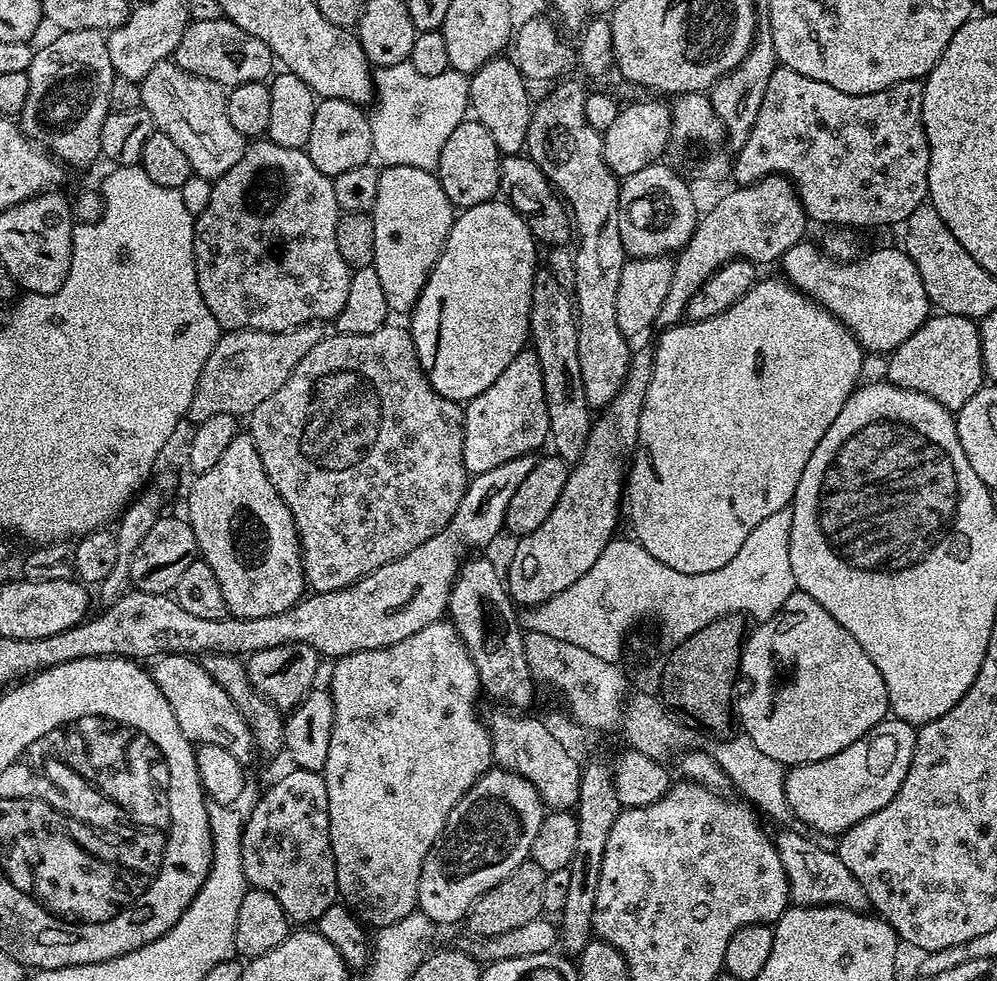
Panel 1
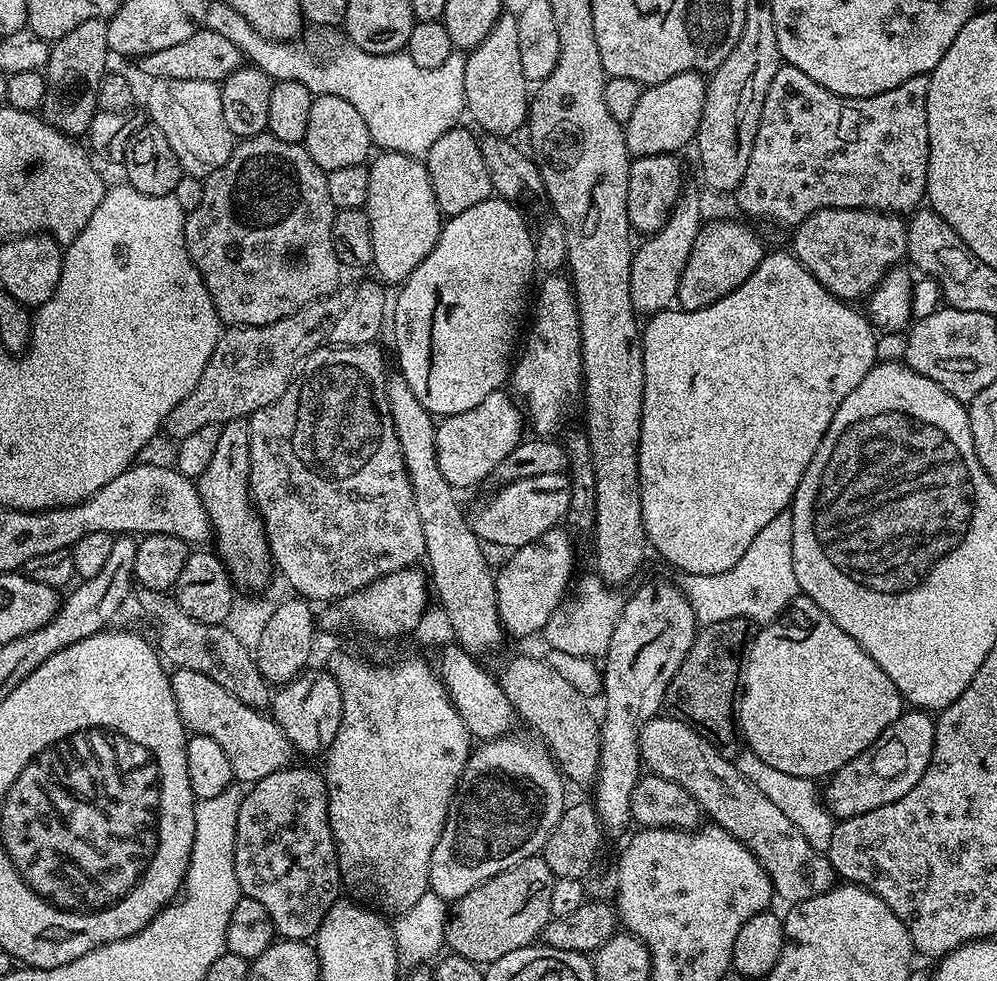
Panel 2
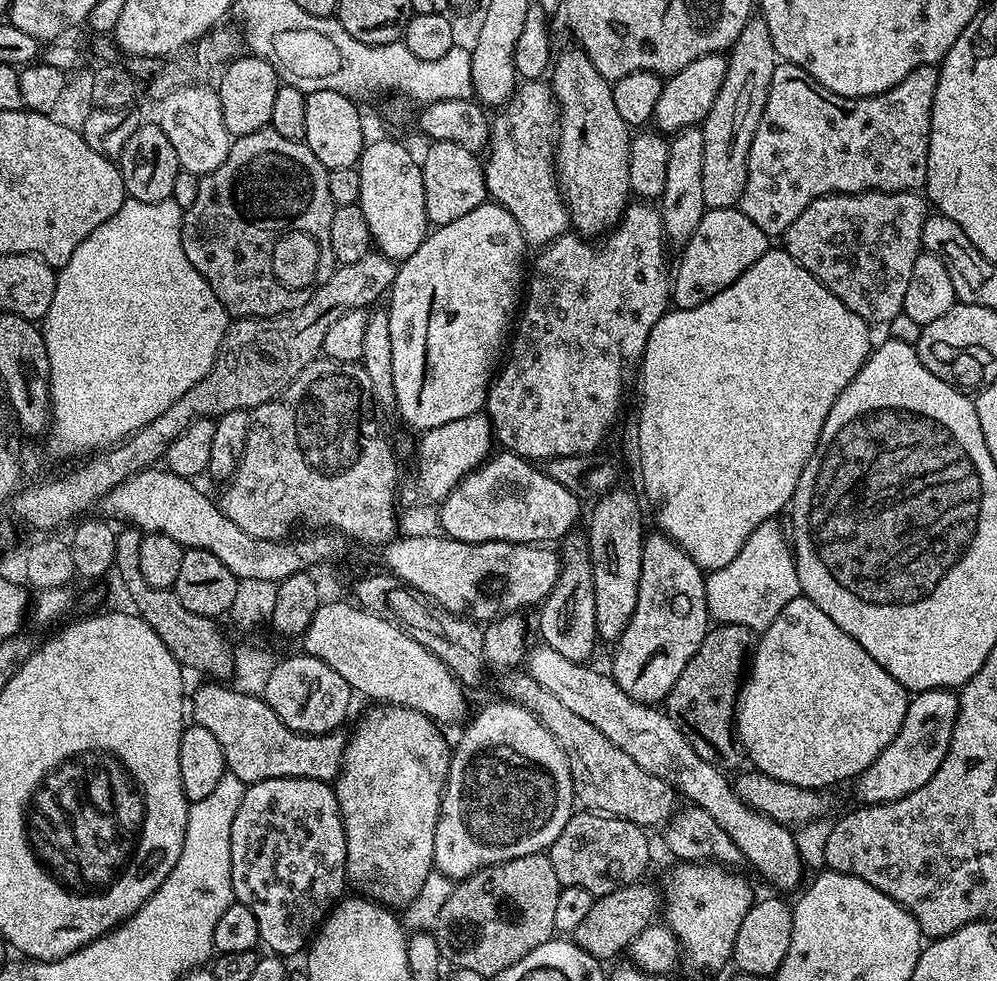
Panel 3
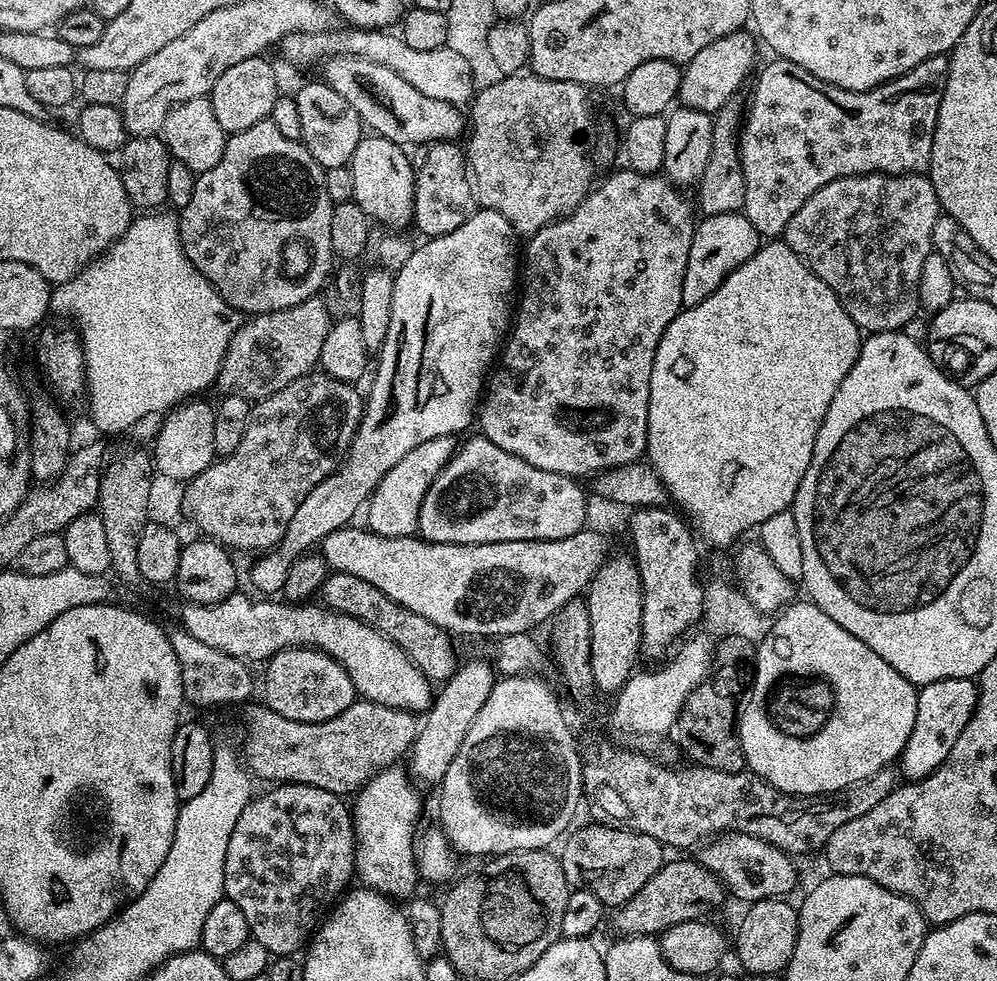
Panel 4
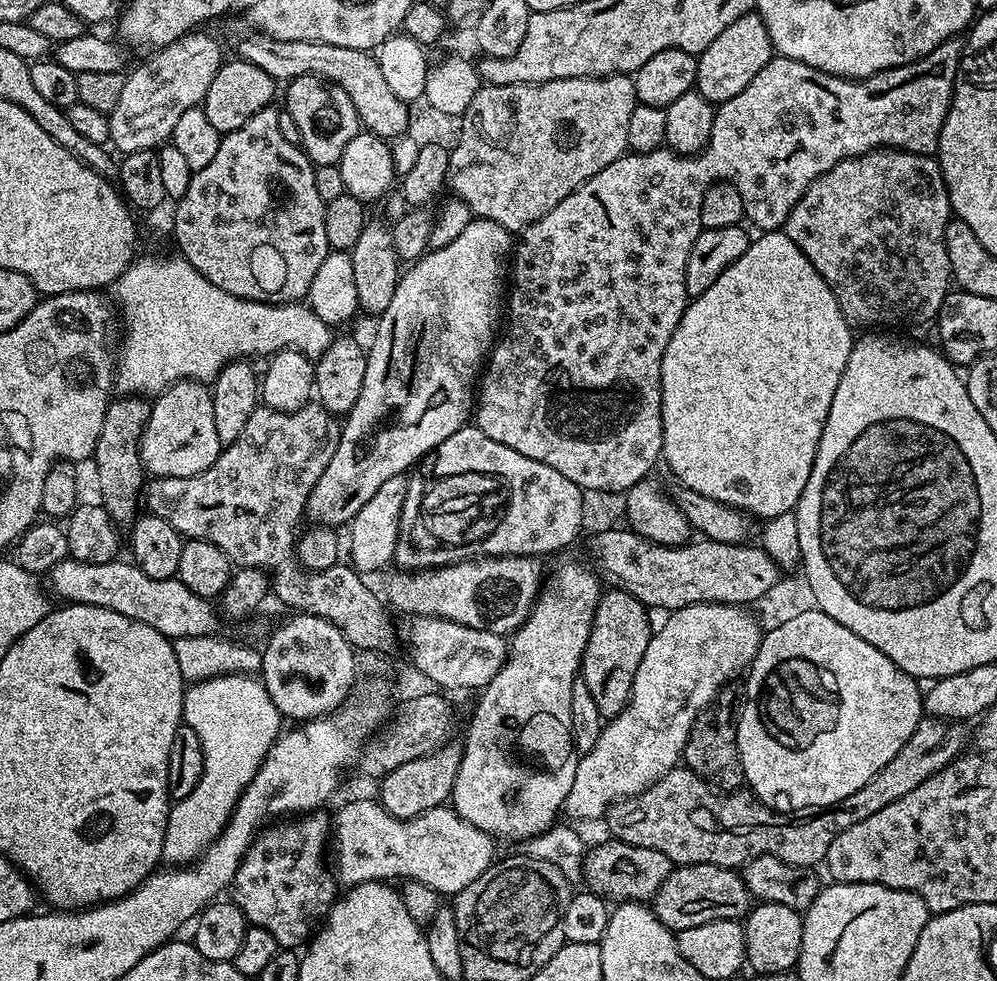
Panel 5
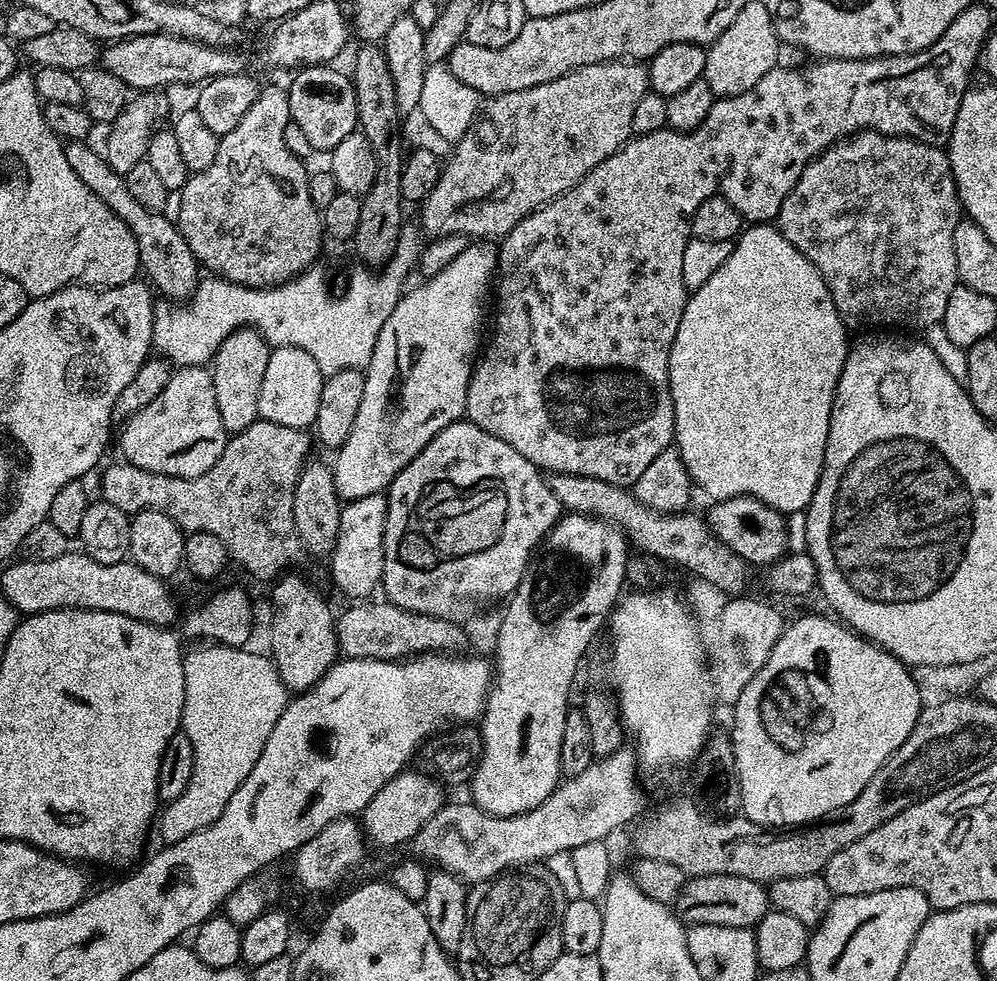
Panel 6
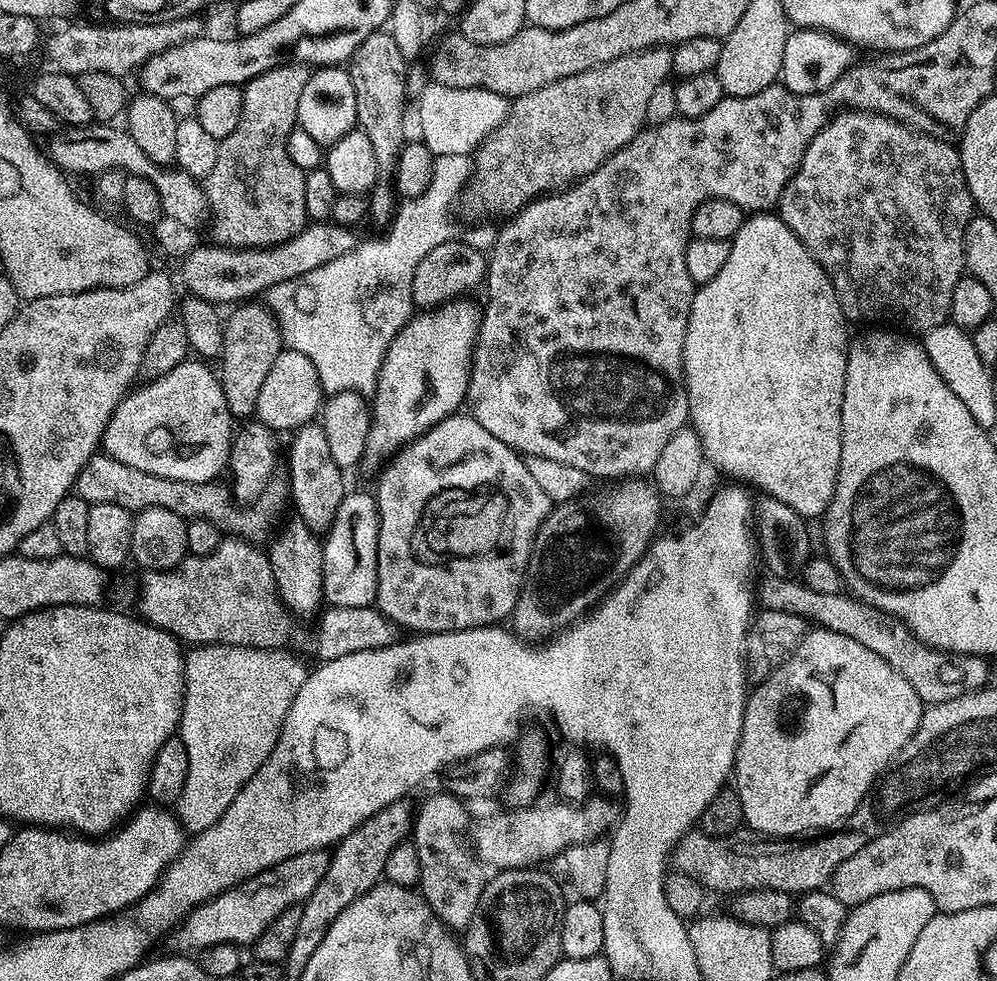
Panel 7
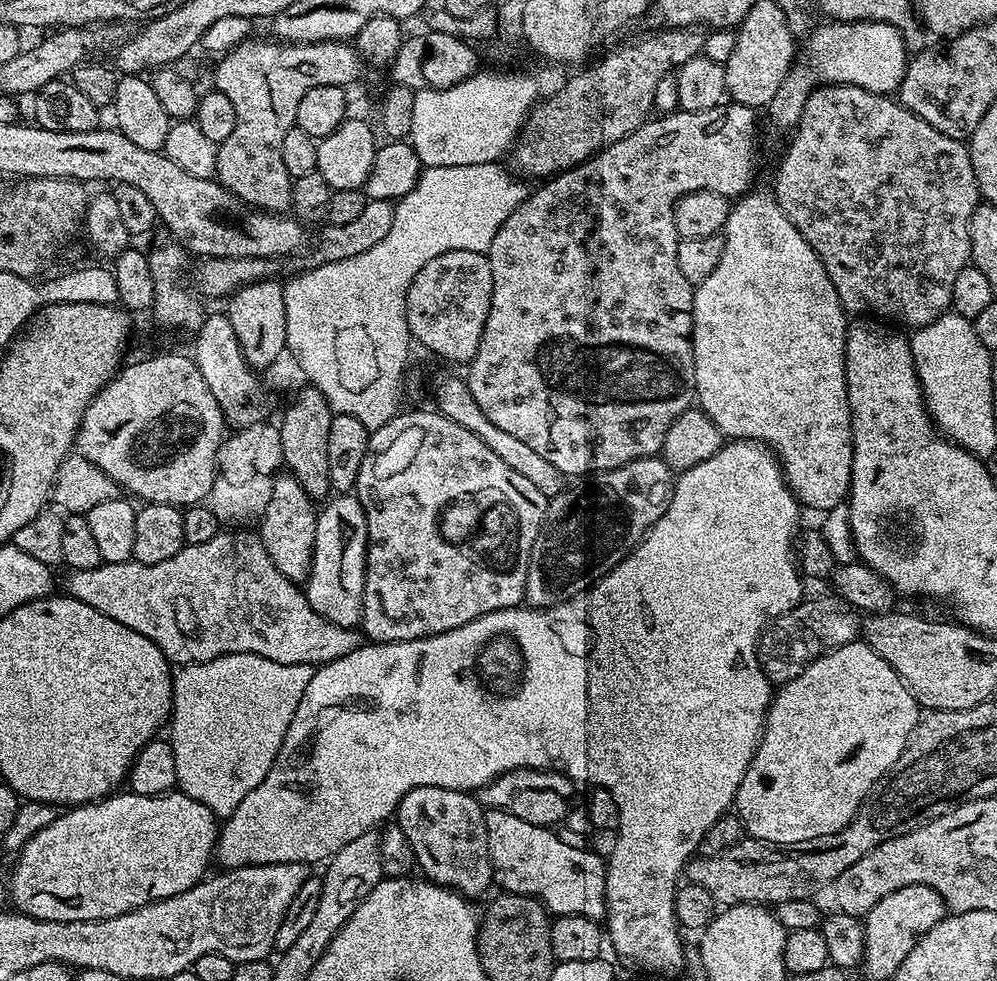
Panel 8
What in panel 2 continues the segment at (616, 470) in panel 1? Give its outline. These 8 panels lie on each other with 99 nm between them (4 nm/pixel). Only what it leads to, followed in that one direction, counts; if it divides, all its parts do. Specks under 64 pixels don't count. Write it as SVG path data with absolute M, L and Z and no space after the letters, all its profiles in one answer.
M563 527L551 528L549 532L542 534L542 538L515 549L509 555L512 557L509 558L508 565L495 575L498 614L509 637L543 633L552 615L561 607L565 599L564 591L576 568L576 548L572 545L571 538L573 539Z

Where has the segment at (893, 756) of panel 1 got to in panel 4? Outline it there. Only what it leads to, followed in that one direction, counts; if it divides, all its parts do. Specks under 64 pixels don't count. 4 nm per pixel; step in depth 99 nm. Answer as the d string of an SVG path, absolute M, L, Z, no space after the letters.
M946 678L938 682L923 685L917 691L918 715L914 717L914 730L910 730L910 738L903 752L898 757L899 771L904 771L903 779L911 782L928 776L954 750L954 742L958 742L958 734L966 730L966 722L976 709L980 689L975 679Z

